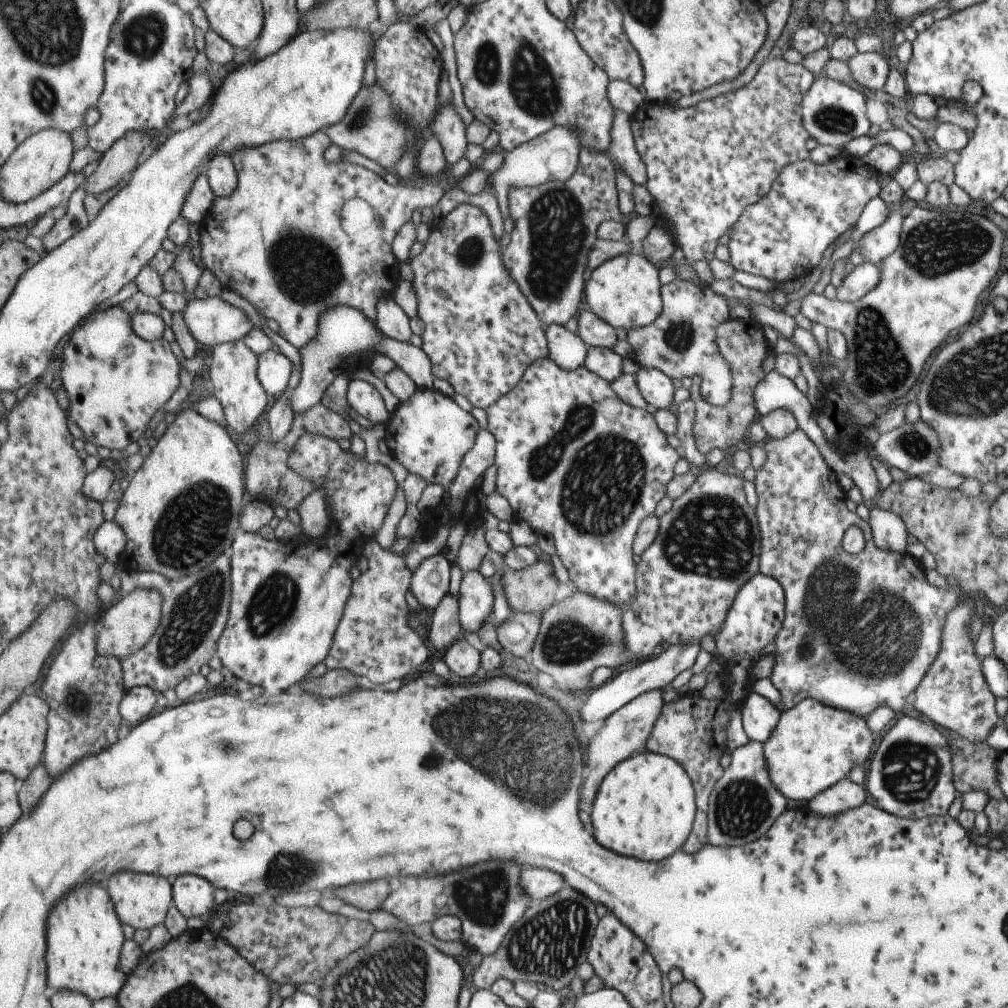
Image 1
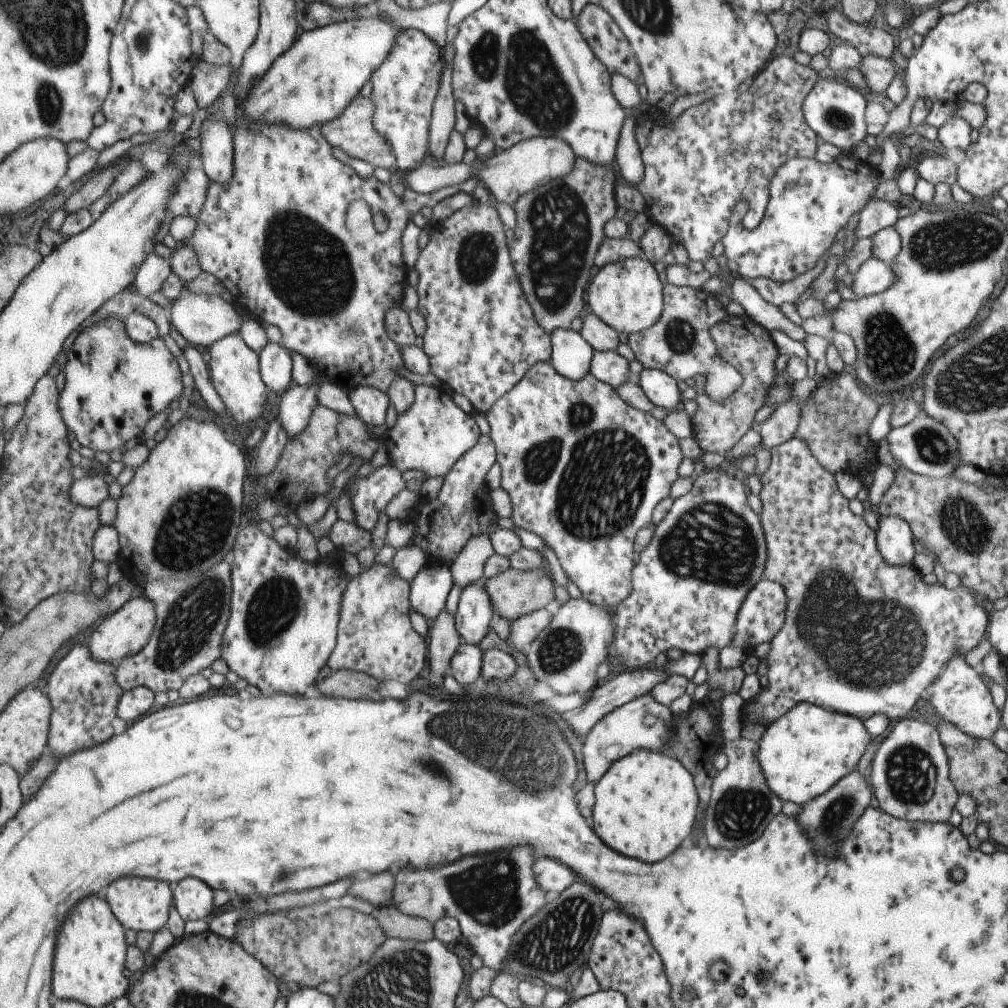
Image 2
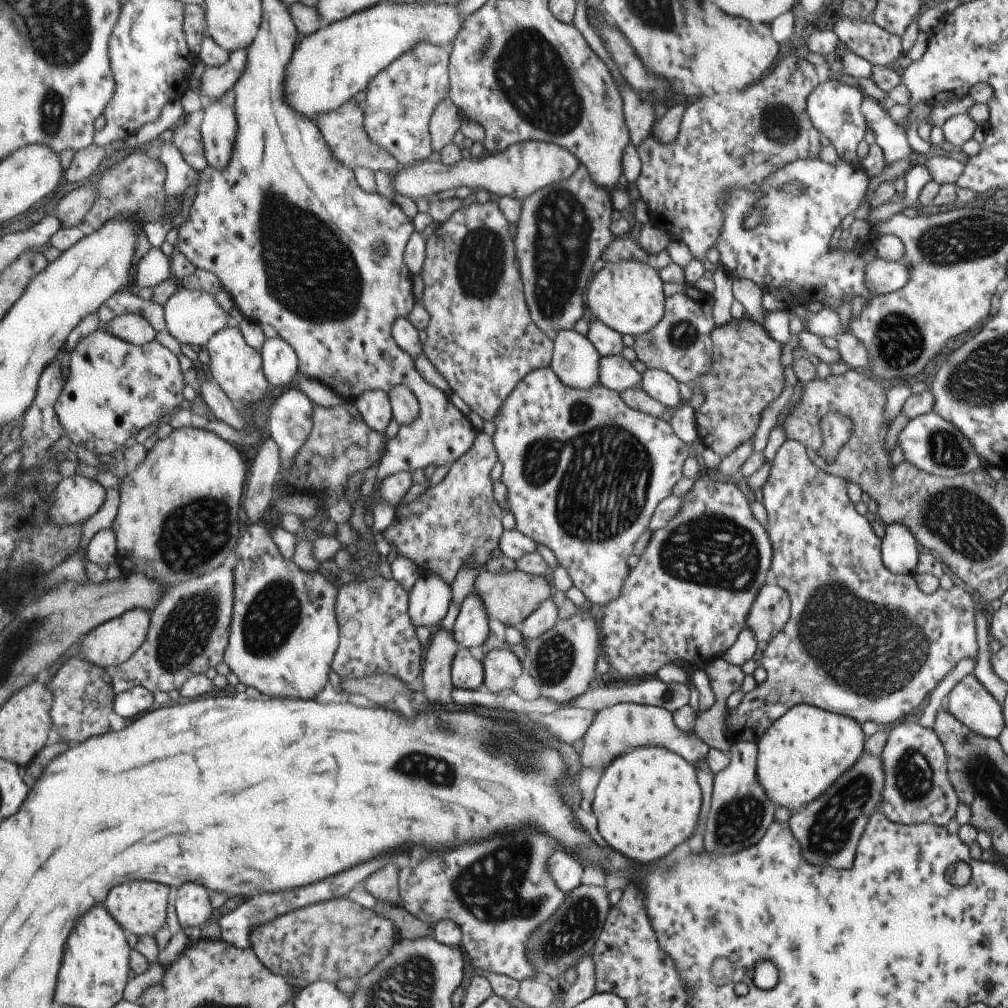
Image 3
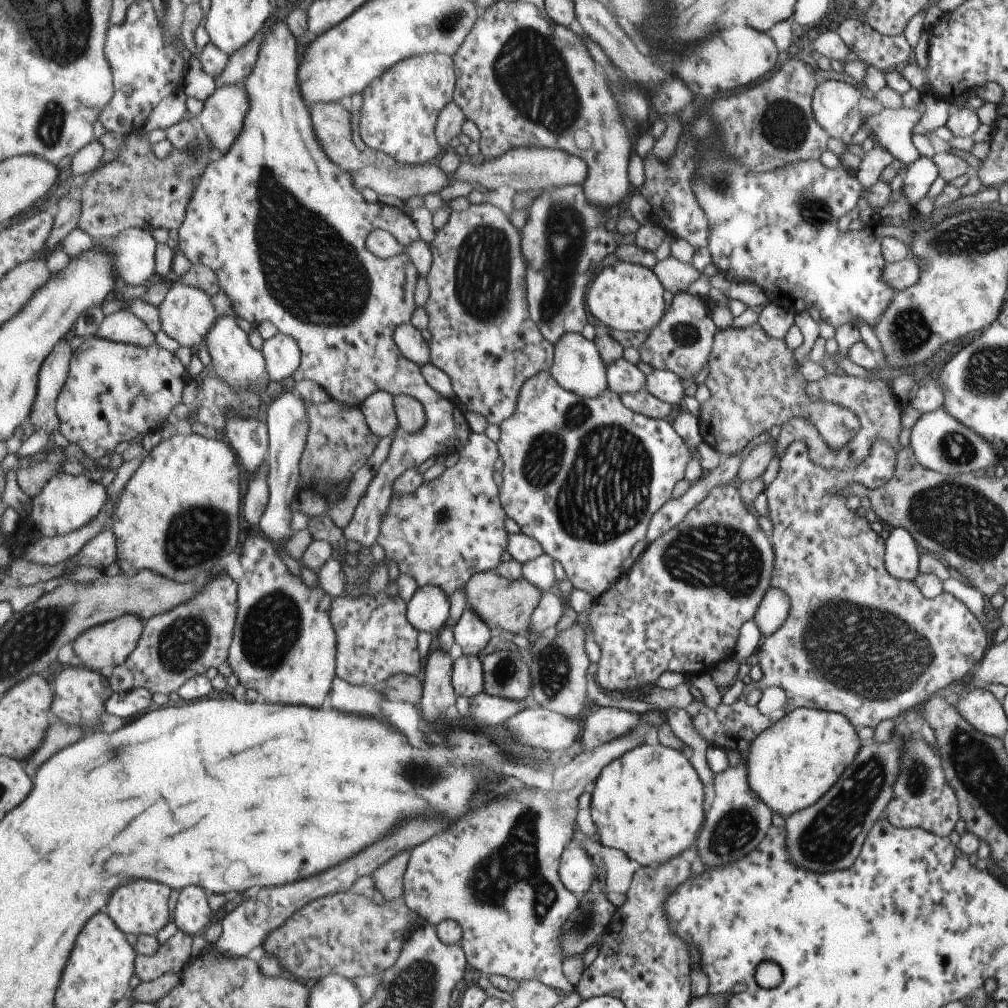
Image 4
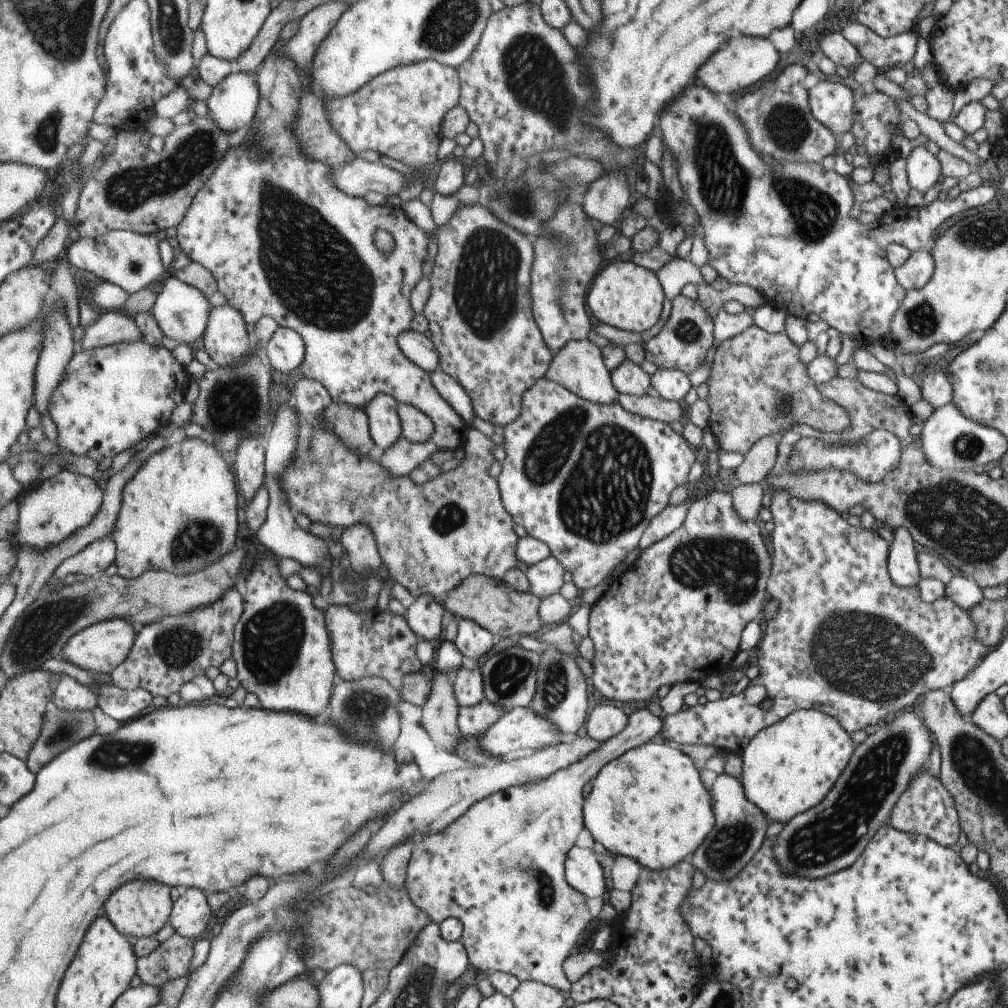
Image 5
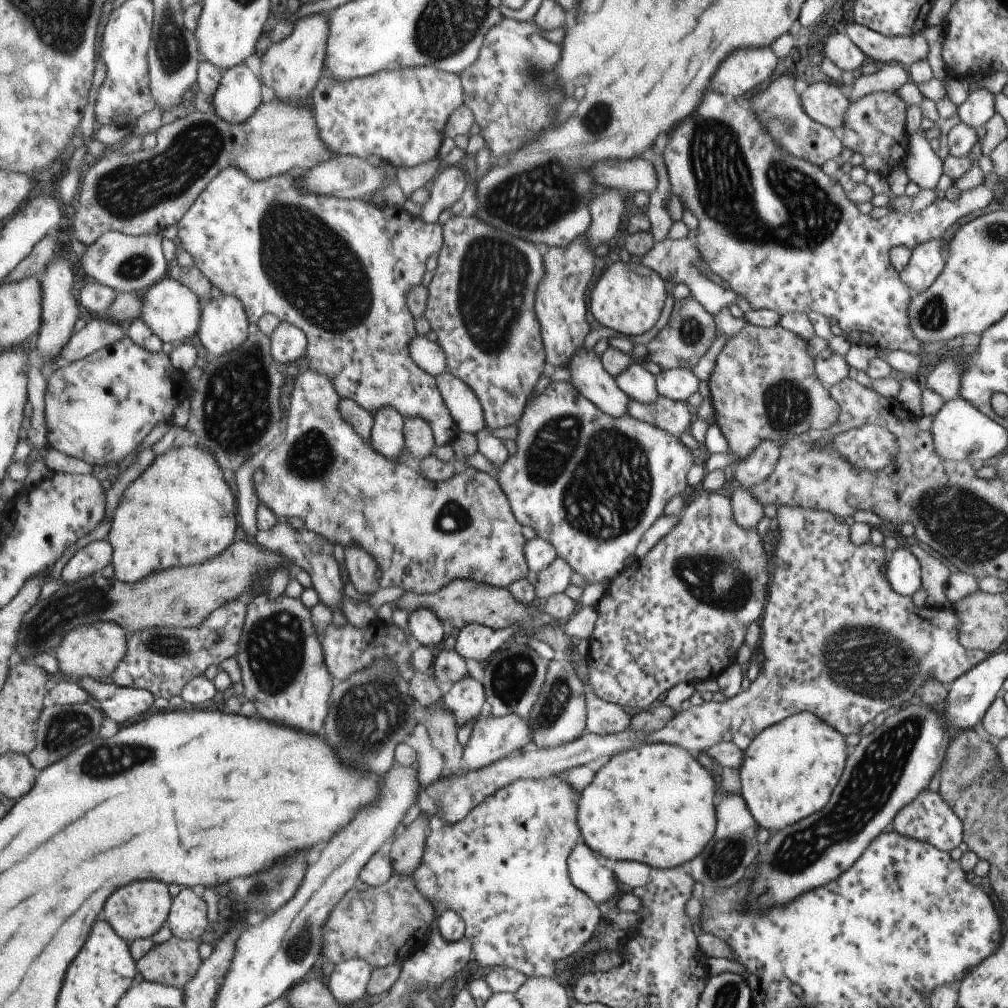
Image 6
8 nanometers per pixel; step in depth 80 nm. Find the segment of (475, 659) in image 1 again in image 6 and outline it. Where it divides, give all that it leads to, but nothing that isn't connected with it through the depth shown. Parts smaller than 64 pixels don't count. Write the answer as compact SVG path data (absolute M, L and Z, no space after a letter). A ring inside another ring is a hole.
M463 678L444 695L441 706L455 714L457 726L463 728L478 720L488 710L486 688L477 678Z

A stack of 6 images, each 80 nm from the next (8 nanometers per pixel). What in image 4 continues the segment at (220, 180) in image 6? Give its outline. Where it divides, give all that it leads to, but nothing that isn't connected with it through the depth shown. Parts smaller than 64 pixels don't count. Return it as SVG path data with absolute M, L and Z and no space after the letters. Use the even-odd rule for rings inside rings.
M277 7L273 9L270 18L267 19L265 26L262 28L262 43L254 71L243 83L250 102L243 130L233 143L231 150L218 160L213 160L202 174L202 178L199 180L196 191L187 207L186 219L183 221L182 227L178 229L177 247L178 250L185 253L185 256L189 258L189 261L193 265L208 266L218 274L221 289L231 300L233 311L237 316L247 320L252 326L261 324L261 321L267 322L268 320L279 330L279 332L291 335L295 338L302 350L301 366L293 376L296 382L306 380L317 382L317 384L320 384L332 396L333 401L339 401L351 406L361 406L367 398L377 391L387 391L393 396L411 395L423 404L426 410L425 414L427 414L425 426L423 426L419 432L414 432L416 434L403 431L401 436L395 436L395 438L393 438L389 458L381 465L375 478L367 483L366 493L361 497L357 505L353 520L351 520L349 526L346 526L344 530L346 540L355 540L355 542L359 542L361 545L374 548L374 552L377 552L377 542L381 534L382 524L390 511L392 503L392 484L394 480L399 478L399 475L402 475L406 470L415 469L419 464L427 462L429 458L436 458L439 454L448 456L449 454L455 454L455 452L460 453L465 450L470 441L472 432L471 428L469 428L469 422L467 422L467 418L465 418L465 414L457 408L457 402L437 392L429 384L426 376L423 374L421 365L407 358L403 354L402 349L400 349L395 342L394 332L396 328L411 322L413 312L415 312L415 308L417 307L416 284L420 276L419 272L417 272L417 268L415 268L415 264L407 258L407 254L399 253L394 257L384 259L375 256L375 254L371 254L369 248L367 248L367 238L369 238L369 234L371 234L373 230L377 230L377 228L389 232L397 242L404 247L420 239L419 229L411 216L407 216L403 210L395 206L381 203L380 201L367 202L367 200L363 198L363 194L361 194L361 189L356 185L352 173L344 171L334 160L331 160L330 156L327 156L323 145L320 143L319 137L316 135L316 128L311 111L305 104L301 89L299 88L298 68L301 58L300 52L302 51L301 44L299 39L294 35L294 32L289 28L288 22L285 19L282 21L278 19L275 10L277 10Z

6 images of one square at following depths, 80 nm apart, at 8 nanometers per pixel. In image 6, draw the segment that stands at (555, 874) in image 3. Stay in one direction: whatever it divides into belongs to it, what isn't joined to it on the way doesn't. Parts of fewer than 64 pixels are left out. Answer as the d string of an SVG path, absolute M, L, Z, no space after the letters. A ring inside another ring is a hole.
M581 840L571 852L568 867L572 883L597 905L605 903L617 892L619 882L613 872L601 866Z

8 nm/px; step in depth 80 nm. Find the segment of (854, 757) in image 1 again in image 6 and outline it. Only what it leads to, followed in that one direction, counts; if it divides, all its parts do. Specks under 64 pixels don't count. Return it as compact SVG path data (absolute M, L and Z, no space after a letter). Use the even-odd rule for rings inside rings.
M799 712L787 719L781 720L771 727L767 727L759 735L751 740L751 744L743 751L743 762L739 769L739 795L749 812L749 816L755 820L759 828L774 833L795 824L825 807L831 792L837 785L837 780L844 768L847 748L844 737L831 726L823 724L817 716L811 716L808 712Z

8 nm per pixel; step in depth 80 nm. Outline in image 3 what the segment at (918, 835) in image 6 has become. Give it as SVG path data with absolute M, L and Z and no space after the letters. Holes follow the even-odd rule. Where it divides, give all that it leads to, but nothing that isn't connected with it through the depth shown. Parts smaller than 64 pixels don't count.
M905 720L887 731L881 750L883 771L879 809L891 821L906 825L931 823L944 827L954 816L958 798L946 773L946 756L934 730Z

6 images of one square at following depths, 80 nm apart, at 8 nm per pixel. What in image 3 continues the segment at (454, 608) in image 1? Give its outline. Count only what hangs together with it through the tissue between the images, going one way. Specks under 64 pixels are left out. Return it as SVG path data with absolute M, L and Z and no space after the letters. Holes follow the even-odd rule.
M439 626L430 640L430 644L425 649L424 666L420 679L420 687L424 690L426 697L431 701L431 706L435 702L439 704L449 704L452 700L452 690L454 682L452 679L452 664L458 653L459 643L455 640L454 632Z

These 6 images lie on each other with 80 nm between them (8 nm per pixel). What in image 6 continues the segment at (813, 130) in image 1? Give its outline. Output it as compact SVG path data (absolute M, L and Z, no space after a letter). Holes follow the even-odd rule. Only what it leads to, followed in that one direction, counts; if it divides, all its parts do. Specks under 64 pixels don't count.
M827 82L810 83L799 94L801 110L811 120L829 129L842 127L843 112L847 111L850 102L840 89Z

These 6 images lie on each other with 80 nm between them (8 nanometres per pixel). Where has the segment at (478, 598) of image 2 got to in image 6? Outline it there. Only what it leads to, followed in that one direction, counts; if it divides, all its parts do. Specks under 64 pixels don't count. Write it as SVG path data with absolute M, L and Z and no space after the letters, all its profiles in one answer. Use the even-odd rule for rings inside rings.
M467 624L457 636L456 649L463 658L469 660L487 660L497 652L506 641L513 639L513 630L497 631L491 627Z

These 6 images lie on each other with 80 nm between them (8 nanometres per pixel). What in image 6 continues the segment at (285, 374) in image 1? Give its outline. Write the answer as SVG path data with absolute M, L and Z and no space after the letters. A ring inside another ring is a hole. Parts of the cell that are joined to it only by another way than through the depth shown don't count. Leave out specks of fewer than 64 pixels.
M280 322L272 333L272 354L280 364L303 366L308 354L307 334L289 322Z

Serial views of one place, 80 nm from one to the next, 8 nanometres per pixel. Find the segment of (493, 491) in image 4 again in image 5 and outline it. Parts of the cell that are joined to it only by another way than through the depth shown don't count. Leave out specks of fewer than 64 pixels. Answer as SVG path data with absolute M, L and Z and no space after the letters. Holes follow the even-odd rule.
M302 377L295 384L293 395L295 400L294 407L298 410L298 415L300 416L300 439L295 462L283 477L284 491L286 492L288 503L292 506L293 512L299 511L304 513L312 522L324 522L325 524L333 526L340 525L344 530L347 527L355 526L355 524L367 523L373 529L379 544L378 547L380 555L382 556L382 562L386 564L387 577L393 577L395 583L404 584L417 597L429 593L439 601L442 601L443 598L448 596L448 593L454 591L457 587L460 587L463 584L463 581L469 579L471 575L485 575L502 579L507 570L511 570L511 568L517 566L517 561L521 562L519 556L517 556L517 544L519 544L521 538L519 538L517 534L515 534L515 530L513 530L513 527L517 525L517 522L514 522L513 516L507 512L506 505L503 503L500 482L495 480L495 478L492 478L491 474L489 474L489 468L491 468L493 462L495 462L494 452L496 449L496 444L491 440L490 436L481 434L479 430L470 429L468 437L466 438L466 443L463 445L463 448L466 451L467 462L464 462L464 464L459 465L446 474L439 475L438 478L423 483L422 485L418 485L415 484L415 481L409 475L406 477L393 477L388 470L381 467L379 460L375 460L375 456L378 457L378 454L362 457L361 460L359 460L359 458L357 458L353 452L349 452L349 450L347 450L333 434L328 434L319 429L319 426L323 424L323 422L321 422L323 410L329 409L334 402L334 397L331 396L326 385L321 384L321 382L316 381L315 379Z

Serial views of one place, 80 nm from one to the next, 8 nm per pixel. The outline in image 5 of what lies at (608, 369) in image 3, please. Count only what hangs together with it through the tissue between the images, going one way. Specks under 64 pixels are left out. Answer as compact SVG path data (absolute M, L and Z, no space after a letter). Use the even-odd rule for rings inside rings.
M623 360L617 368L610 371L610 380L617 393L629 396L643 396L651 392L651 378L640 366Z

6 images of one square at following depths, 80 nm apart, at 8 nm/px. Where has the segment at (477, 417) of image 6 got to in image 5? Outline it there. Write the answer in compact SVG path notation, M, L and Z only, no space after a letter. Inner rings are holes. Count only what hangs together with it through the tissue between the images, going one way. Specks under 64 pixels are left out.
M440 366L430 375L435 388L456 408L456 411L464 418L464 422L467 421L468 427L471 428L471 418L477 414L474 412L474 402L470 399L466 389Z

